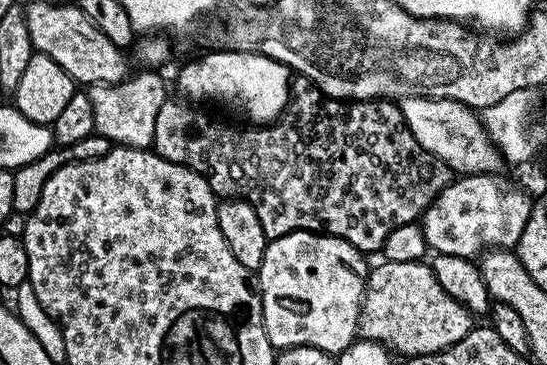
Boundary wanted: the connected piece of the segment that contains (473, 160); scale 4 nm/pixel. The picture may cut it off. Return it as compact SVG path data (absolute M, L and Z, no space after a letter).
M404 96L401 101L403 118L413 131L413 139L425 151L438 157L440 161L453 171L462 171L464 174L489 173L498 174L498 169L505 165L498 149L491 141L491 136L483 126L480 114L460 101L450 101L444 97L412 97Z

